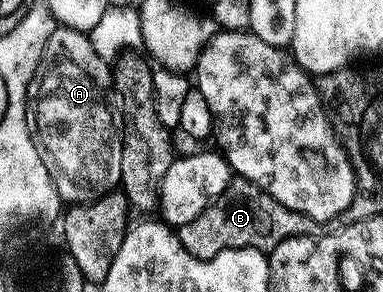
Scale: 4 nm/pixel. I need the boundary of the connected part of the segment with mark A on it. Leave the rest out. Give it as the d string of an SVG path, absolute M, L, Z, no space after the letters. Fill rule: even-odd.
M55 26L55 31L45 36L42 44L42 55L36 59L32 67L30 83L26 87L26 125L30 129L30 140L36 145L44 165L54 182L59 197L67 204L88 203L91 199L96 199L100 195L105 195L111 190L110 174L113 176L116 171L116 115L110 112L110 103L106 100L112 91L112 67L107 60L103 59L100 53L96 53L94 46L90 44L89 34L77 31L74 27Z

